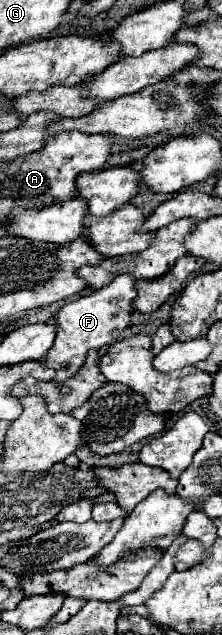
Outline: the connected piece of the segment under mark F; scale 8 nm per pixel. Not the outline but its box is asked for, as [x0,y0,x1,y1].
[44,275,136,383]

